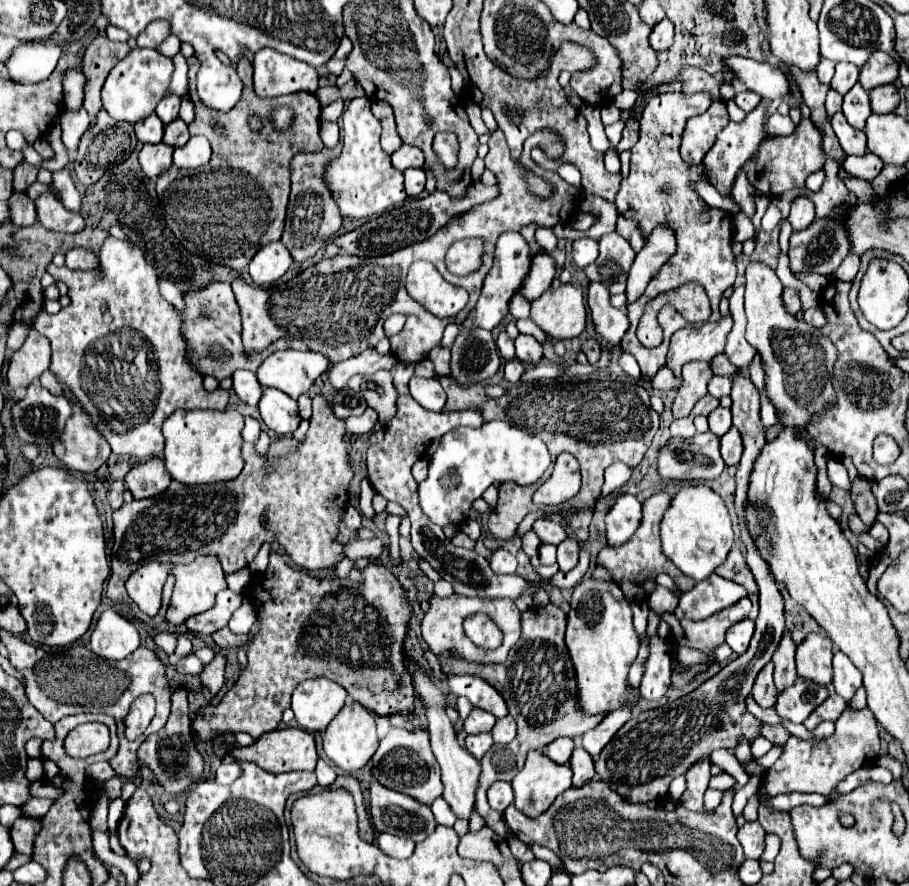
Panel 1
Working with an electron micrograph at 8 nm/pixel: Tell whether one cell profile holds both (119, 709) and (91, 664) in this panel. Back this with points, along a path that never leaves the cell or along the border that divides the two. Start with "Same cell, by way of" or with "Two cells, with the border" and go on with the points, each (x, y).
Same cell, by way of (111, 709)

